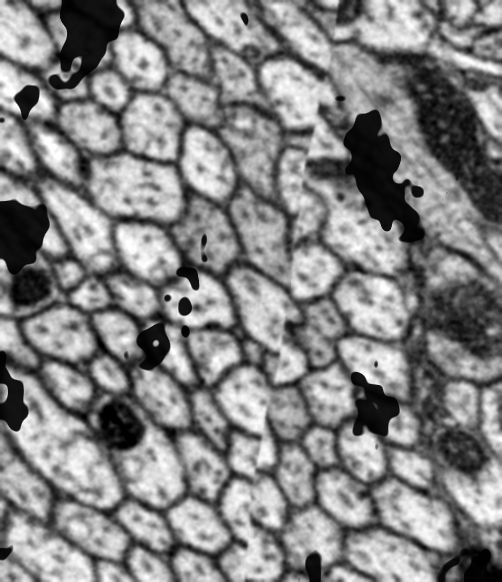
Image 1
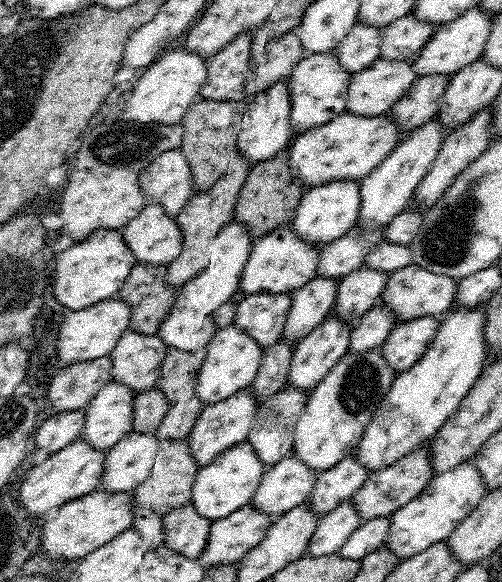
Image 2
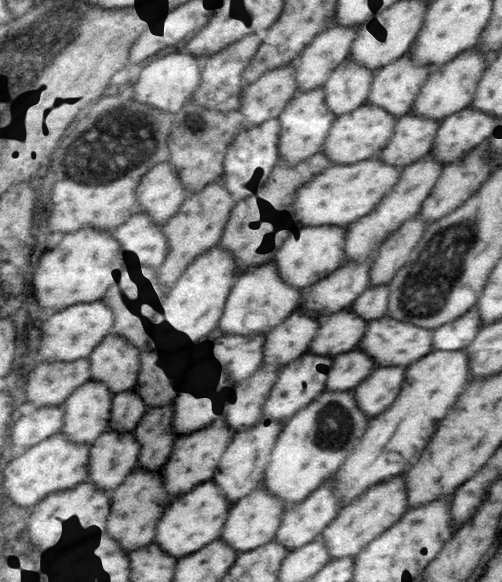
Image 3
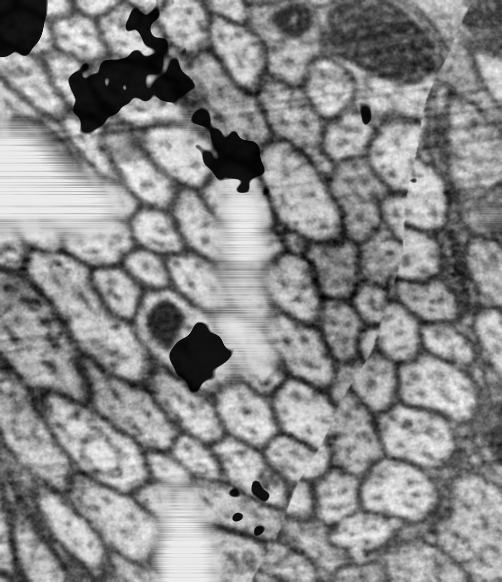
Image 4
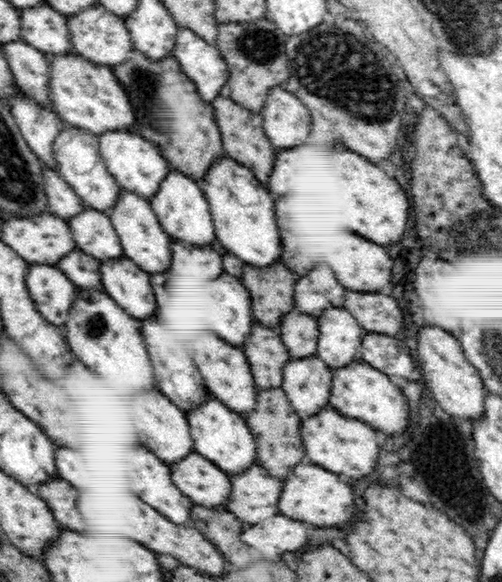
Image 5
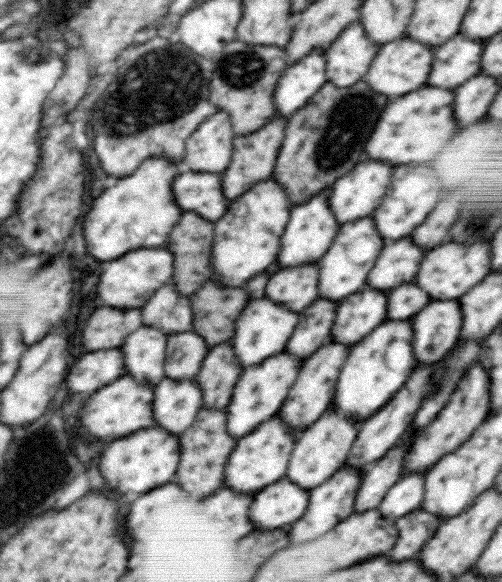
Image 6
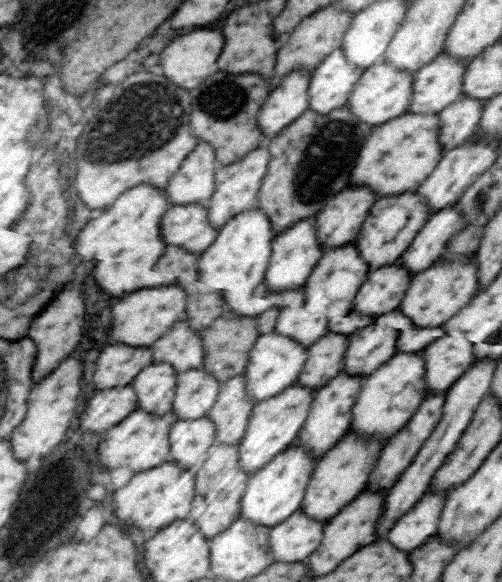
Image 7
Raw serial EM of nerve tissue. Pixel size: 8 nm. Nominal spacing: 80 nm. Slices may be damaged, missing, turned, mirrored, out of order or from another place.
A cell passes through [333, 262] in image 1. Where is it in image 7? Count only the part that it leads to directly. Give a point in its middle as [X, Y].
[189, 225]

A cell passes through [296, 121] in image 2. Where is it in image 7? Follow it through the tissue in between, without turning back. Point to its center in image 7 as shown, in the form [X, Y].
[333, 81]

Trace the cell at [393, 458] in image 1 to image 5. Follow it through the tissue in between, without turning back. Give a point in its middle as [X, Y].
[390, 355]

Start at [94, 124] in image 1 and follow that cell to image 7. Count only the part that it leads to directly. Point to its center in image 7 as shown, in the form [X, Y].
[386, 90]

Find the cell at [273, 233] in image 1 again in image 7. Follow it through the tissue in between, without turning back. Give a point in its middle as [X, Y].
[237, 187]

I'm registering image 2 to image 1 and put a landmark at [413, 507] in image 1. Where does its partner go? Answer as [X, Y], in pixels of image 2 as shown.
[52, 481]

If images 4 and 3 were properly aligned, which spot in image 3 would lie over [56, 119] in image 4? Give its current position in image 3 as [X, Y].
[442, 211]

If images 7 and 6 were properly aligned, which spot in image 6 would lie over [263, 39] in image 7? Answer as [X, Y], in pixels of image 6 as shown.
[289, 3]

